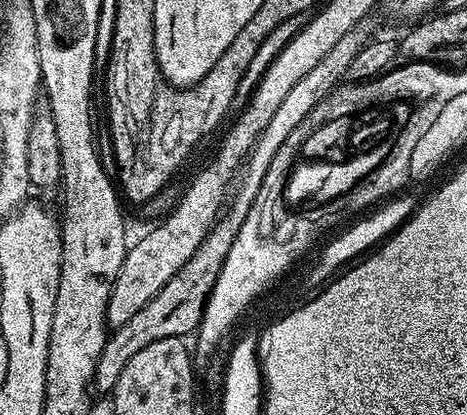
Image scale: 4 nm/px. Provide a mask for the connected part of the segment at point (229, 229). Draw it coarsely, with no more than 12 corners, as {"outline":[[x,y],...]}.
{"outline":[[354,27],[281,100],[225,214],[157,297],[108,334],[93,387],[133,353],[199,330],[269,164],[369,42]]}

